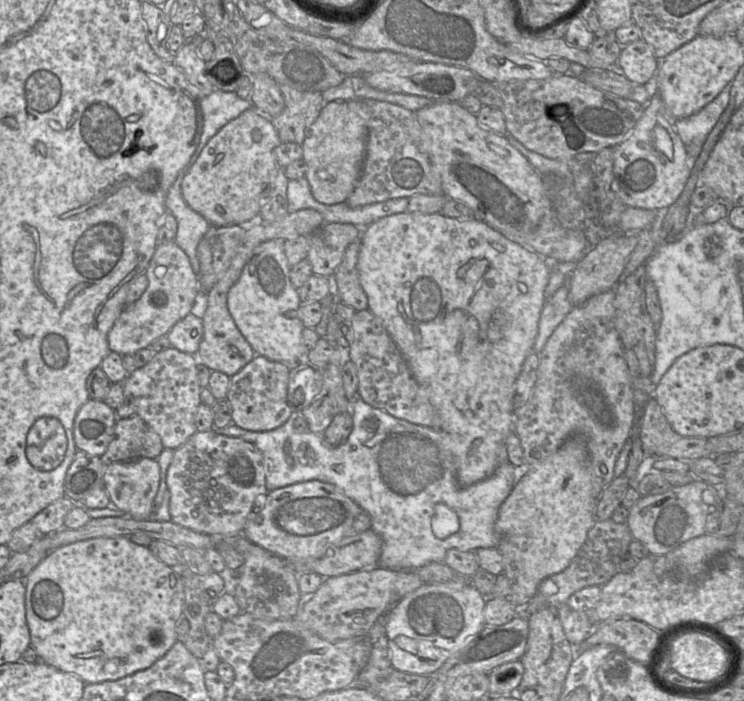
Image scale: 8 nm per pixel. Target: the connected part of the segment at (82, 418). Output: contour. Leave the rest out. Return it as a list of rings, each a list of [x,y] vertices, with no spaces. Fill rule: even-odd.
[[[89,399],[74,420],[74,441],[78,451],[102,456],[112,438],[117,415],[104,401]]]

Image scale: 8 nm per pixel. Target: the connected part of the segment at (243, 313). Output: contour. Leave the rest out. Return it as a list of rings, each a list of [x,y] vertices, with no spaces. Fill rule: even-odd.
[[[272,239],[259,244],[251,253],[236,283],[227,296],[227,307],[237,328],[256,355],[292,366],[306,360],[302,346],[303,322],[299,316],[302,304],[290,280],[290,265],[284,241]]]

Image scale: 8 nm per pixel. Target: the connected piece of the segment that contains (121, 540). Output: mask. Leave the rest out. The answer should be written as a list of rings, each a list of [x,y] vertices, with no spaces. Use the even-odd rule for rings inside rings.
[[[128,536],[97,537],[81,540],[55,549],[47,555],[25,579],[26,622],[30,632],[30,646],[41,662],[64,672],[72,673],[87,683],[101,683],[130,676],[152,666],[177,642],[176,625],[183,616],[185,593],[182,577],[172,567],[158,560],[151,550],[133,543]]]

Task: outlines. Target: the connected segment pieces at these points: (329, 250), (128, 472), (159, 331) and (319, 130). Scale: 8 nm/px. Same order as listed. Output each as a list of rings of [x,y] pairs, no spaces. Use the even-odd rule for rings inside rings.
[[[325,223],[312,233],[307,259],[313,274],[332,279],[346,249],[360,239],[362,229],[349,223]]]
[[[152,458],[116,462],[105,467],[103,485],[109,495],[111,506],[135,520],[150,519],[159,484],[160,466],[157,460]]]
[[[174,240],[157,245],[144,274],[148,279],[146,290],[137,301],[125,306],[108,333],[110,351],[122,356],[134,355],[138,350],[149,347],[153,341],[167,335],[179,320],[189,313],[199,312],[198,309],[201,307],[198,276],[193,271],[188,256]]]
[[[363,99],[326,103],[301,144],[302,159],[306,164],[305,177],[313,197],[320,203],[333,205],[346,202],[361,176],[368,140],[361,100]]]

